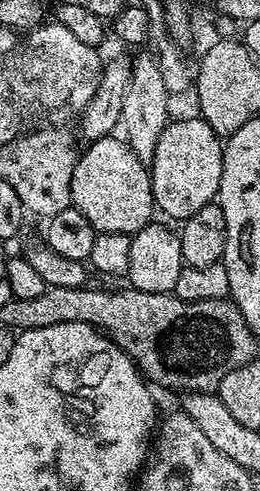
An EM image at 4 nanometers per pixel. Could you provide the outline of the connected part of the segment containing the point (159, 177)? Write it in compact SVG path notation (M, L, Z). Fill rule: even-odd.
M201 117L195 119L178 119L170 121L160 135L159 144L153 163L149 166L150 184L154 194L154 205L159 212L167 215L165 218L184 221L192 217L192 213L204 209L204 205L215 202L220 189L220 177L222 176L222 149L224 143L217 132L213 131Z

